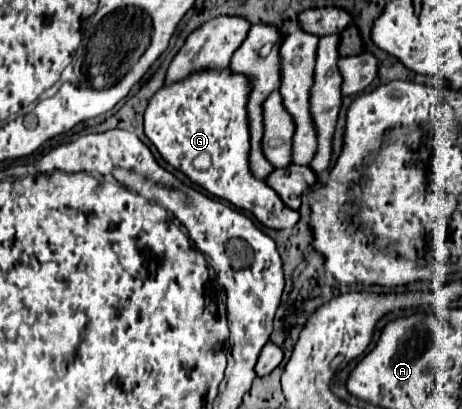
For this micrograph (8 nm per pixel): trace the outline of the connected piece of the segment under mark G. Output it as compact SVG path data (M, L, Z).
M229 68L221 72L195 72L177 84L163 86L151 98L145 110L145 134L167 164L181 170L209 194L231 202L239 210L251 212L265 228L293 228L299 220L299 212L287 208L277 192L263 180L253 178L247 168L247 96L249 80L241 74L231 74Z

